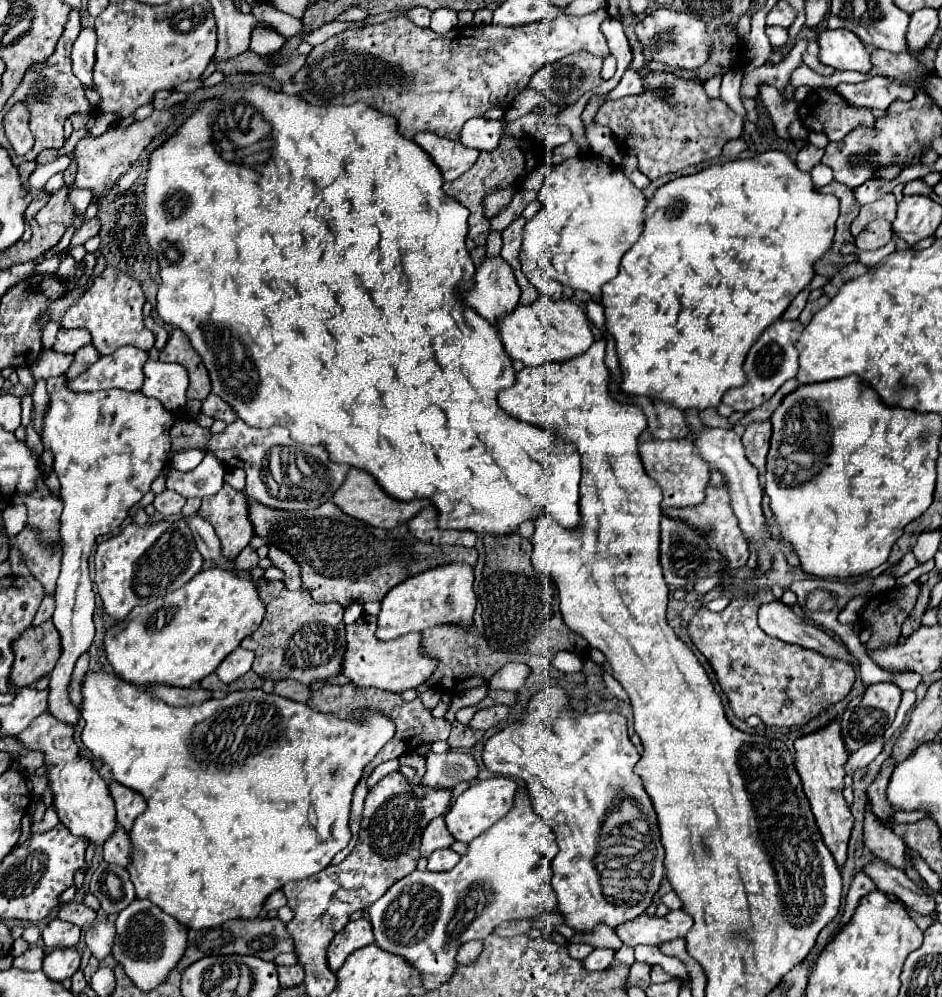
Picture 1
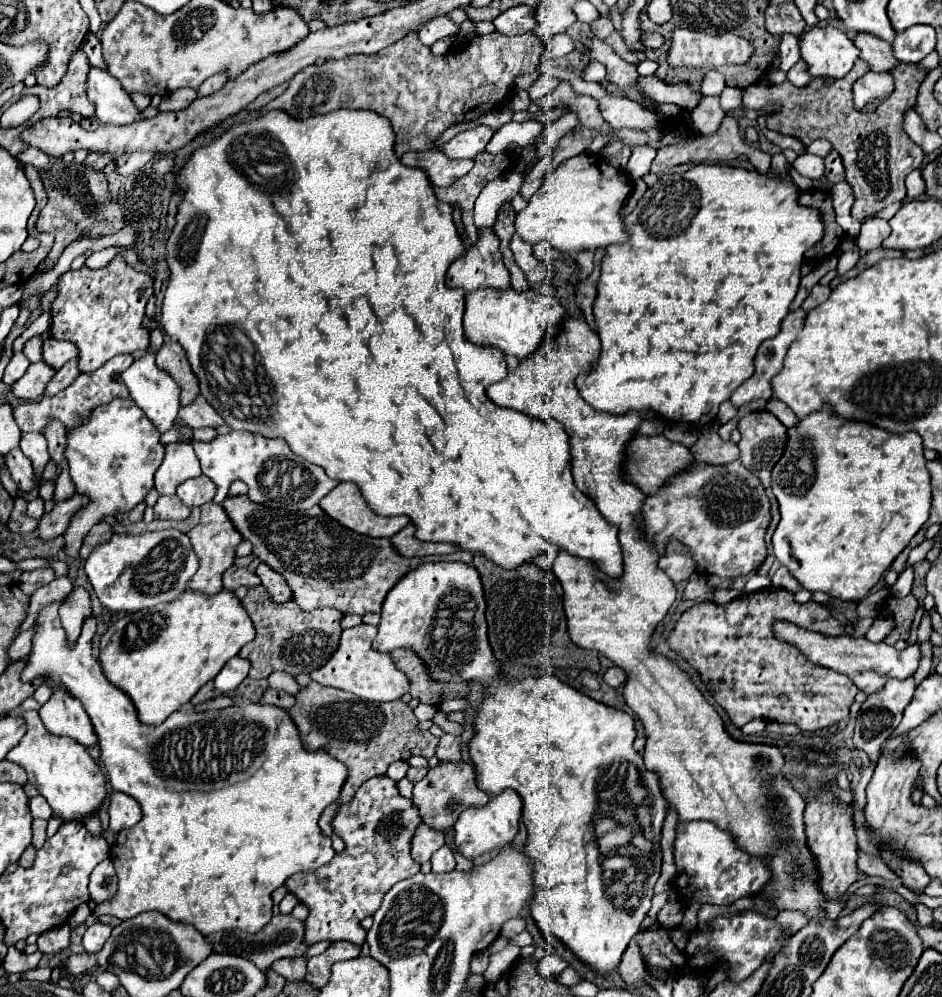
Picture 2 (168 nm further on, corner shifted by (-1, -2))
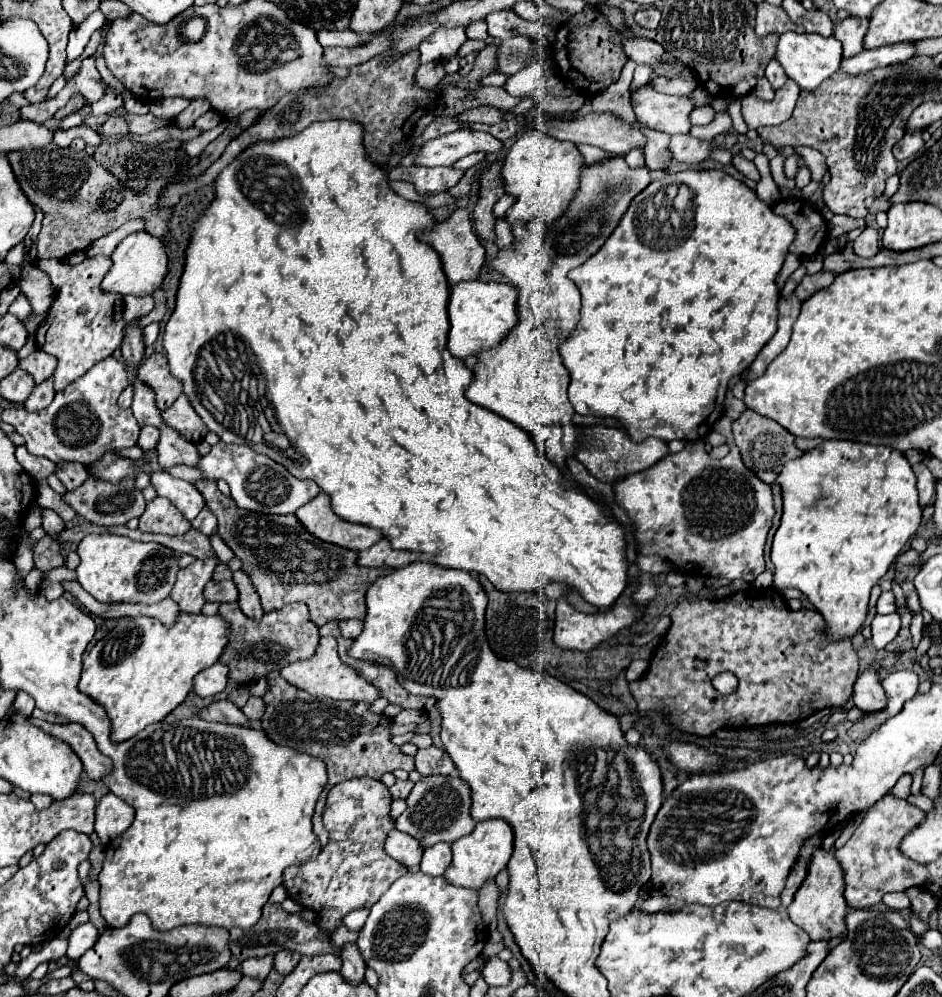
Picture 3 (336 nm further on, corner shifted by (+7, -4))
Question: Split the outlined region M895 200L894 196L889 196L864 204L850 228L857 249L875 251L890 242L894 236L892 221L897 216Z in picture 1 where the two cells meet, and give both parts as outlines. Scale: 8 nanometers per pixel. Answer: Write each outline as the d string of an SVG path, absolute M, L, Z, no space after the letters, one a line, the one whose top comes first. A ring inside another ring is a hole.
M889 196L864 204L864 207L859 212L859 216L851 224L850 233L853 235L853 238L856 238L869 223L877 219L887 220L889 223L892 223L895 216L897 216L898 204L895 200L894 196Z
M877 219L857 235L854 243L860 251L875 251L887 245L893 236L892 223Z

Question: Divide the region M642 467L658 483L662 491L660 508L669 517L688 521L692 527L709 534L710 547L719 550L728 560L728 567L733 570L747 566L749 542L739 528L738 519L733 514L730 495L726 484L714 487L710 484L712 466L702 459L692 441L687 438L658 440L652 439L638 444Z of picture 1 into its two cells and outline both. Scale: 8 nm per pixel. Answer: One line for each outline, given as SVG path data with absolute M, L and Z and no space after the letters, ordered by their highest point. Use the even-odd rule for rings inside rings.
M687 438L658 440L652 439L638 444L642 467L658 483L662 491L661 511L672 508L695 507L705 501L707 486L710 484L712 466L702 459L692 441Z
M721 483L720 486L714 487L712 484L707 486L705 501L695 507L672 508L662 511L669 514L669 517L676 517L688 521L692 527L696 527L699 531L709 534L710 547L719 550L728 560L728 567L733 570L747 566L749 559L749 542L745 538L739 528L738 519L733 514L730 504L730 495L726 488L726 484Z

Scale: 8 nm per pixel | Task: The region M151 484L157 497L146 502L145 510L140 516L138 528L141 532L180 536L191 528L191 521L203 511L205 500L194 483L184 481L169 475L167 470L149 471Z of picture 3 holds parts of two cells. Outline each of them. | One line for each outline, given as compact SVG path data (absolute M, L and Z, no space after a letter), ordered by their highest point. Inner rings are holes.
M167 470L149 471L149 476L157 496L171 501L188 521L203 511L205 500L194 483L172 477Z
M160 496L146 502L139 520L138 528L141 532L180 536L191 528L191 521L171 501Z

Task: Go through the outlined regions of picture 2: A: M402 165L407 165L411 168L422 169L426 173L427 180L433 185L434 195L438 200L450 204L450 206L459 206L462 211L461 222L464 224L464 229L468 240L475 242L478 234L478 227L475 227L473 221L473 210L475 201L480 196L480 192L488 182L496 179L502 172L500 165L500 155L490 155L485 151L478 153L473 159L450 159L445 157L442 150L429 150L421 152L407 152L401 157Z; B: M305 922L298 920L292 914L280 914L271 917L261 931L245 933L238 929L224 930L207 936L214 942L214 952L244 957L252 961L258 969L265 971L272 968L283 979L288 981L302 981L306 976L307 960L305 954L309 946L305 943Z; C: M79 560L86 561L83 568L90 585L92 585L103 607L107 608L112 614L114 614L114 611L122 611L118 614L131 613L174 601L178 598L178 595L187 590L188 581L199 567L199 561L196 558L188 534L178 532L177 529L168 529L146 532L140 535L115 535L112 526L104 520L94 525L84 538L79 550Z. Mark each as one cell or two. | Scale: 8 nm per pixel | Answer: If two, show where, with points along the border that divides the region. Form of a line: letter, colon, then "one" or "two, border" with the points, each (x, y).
A: two, border (474, 160), (469, 170), (448, 186), (433, 187)
B: two, border (304, 956), (282, 957), (276, 960), (271, 967)
C: two, border (114, 534), (104, 542), (100, 542), (85, 560)

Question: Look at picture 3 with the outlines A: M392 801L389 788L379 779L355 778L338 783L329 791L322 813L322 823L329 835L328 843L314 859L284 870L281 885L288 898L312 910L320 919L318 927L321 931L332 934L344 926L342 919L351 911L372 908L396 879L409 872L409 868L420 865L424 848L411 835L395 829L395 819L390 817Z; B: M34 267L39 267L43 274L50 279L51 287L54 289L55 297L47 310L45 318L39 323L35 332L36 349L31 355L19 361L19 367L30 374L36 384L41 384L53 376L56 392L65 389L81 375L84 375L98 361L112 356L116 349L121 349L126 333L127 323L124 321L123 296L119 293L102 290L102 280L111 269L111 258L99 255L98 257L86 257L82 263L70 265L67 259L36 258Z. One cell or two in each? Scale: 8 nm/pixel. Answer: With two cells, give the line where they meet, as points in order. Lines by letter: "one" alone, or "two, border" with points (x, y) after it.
A: two, border (394, 827), (387, 834), (386, 839), (382, 843), (382, 848), (391, 857), (409, 867)
B: two, border (37, 349), (44, 350), (57, 361), (52, 373), (53, 375)

